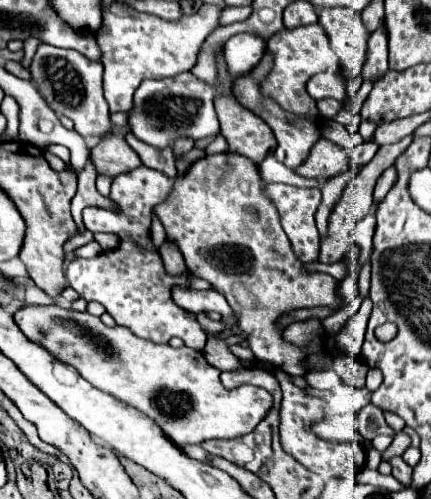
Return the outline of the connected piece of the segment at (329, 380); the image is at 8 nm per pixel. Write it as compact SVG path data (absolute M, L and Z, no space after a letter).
M309 370L303 376L311 388L319 390L329 390L341 382L341 378L333 370Z

